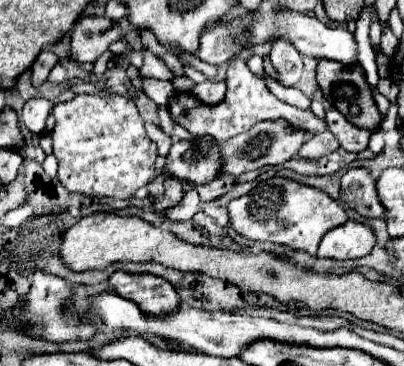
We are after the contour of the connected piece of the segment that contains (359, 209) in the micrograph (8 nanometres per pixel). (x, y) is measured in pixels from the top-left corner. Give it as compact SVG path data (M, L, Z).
M350 169L342 175L340 201L362 217L384 217L384 207L376 195L376 179L366 169Z

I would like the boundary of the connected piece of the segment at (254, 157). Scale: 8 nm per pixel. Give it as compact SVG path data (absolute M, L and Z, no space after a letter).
M282 119L280 121L262 121L262 123L254 125L250 131L244 131L242 135L228 139L226 143L220 143L220 147L222 147L222 173L230 173L230 175L238 177L240 173L260 169L266 165L282 165L298 153L298 149L302 147L302 143L308 137L310 135L306 131L298 131Z

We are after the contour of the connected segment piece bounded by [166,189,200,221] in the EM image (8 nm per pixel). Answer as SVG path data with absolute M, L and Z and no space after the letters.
M190 189L190 191L186 191L184 199L176 207L166 211L166 217L172 221L190 221L198 213L198 203L200 203L200 197L198 197L196 189Z

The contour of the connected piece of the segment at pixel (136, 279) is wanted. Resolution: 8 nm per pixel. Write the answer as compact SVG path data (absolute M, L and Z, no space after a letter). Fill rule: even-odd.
M116 271L110 277L110 285L120 297L134 301L140 311L148 315L170 315L182 305L178 291L162 277L128 275Z

